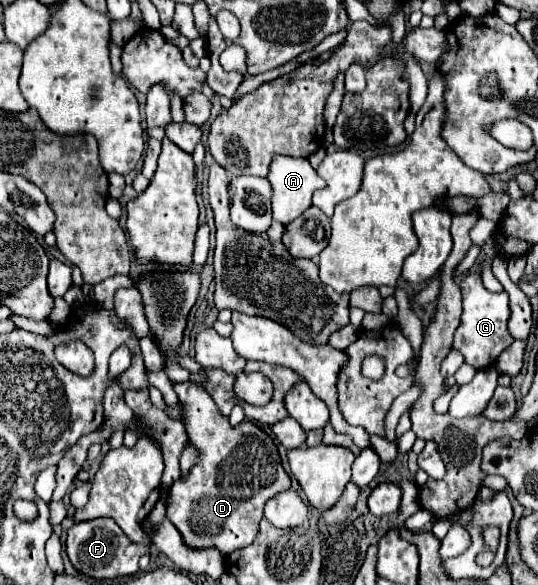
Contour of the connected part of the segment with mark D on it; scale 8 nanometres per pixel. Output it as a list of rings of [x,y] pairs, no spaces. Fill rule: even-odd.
[[[177,382],[175,392],[179,400],[185,404],[185,426],[191,442],[203,452],[197,466],[191,470],[191,474],[185,480],[177,480],[169,494],[167,494],[167,518],[177,526],[177,530],[183,534],[185,542],[189,546],[215,546],[217,550],[239,550],[253,542],[253,538],[259,532],[259,522],[263,518],[263,506],[267,500],[271,500],[275,494],[285,492],[291,488],[291,478],[281,466],[281,458],[277,452],[275,442],[267,432],[263,432],[255,422],[243,420],[239,426],[231,426],[229,418],[223,416],[213,398],[207,394],[207,390],[201,390],[195,382]]]

